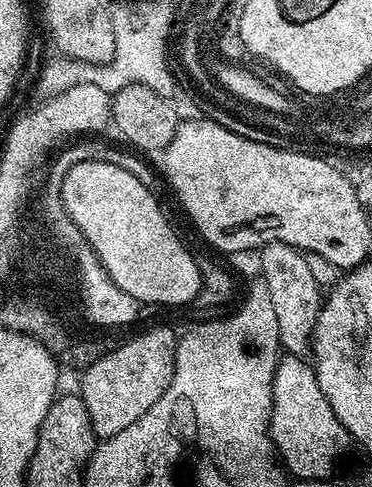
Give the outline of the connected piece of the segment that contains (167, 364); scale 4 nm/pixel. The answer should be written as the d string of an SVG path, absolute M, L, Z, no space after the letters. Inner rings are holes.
M154 326L126 343L115 345L81 371L80 397L92 420L95 439L101 440L124 432L128 424L140 420L168 388L176 364L176 334L166 326Z

